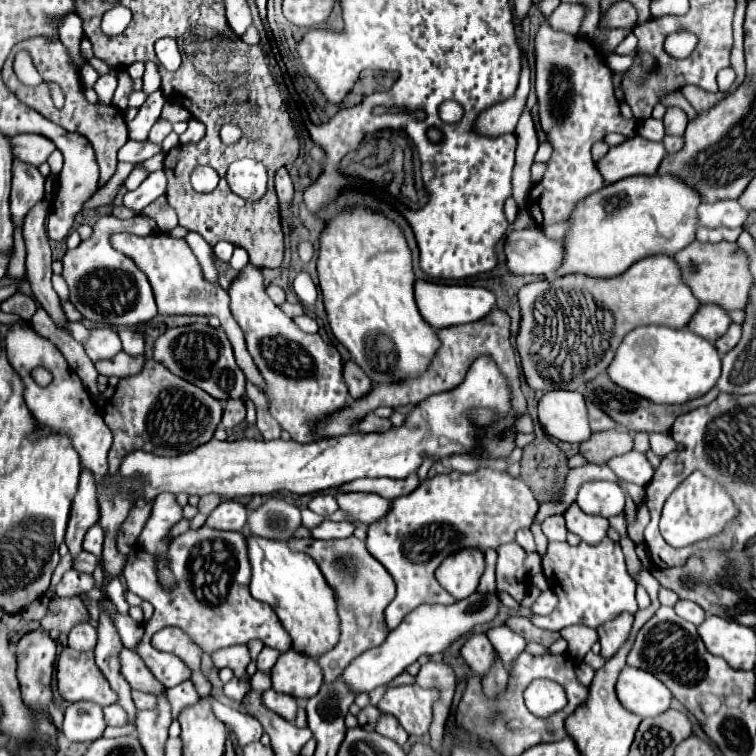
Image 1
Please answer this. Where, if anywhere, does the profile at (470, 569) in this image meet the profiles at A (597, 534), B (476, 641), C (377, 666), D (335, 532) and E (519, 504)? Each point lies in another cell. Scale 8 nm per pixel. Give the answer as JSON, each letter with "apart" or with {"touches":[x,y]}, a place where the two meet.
{"A":"apart","B":"apart","C":{"touches":[467,597]},"D":"apart","E":{"touches":[455,553]}}

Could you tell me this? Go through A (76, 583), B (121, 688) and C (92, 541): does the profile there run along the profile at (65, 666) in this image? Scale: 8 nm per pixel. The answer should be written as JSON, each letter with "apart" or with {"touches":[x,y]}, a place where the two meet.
{"A":"apart","B":{"touches":[104,676]},"C":"apart"}

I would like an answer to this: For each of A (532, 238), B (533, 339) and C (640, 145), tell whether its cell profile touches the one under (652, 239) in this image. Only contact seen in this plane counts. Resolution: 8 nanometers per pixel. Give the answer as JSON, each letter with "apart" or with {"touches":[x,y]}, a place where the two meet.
{"A":{"touches":[563,259]},"B":{"touches":[616,274]},"C":{"touches":[630,176]}}

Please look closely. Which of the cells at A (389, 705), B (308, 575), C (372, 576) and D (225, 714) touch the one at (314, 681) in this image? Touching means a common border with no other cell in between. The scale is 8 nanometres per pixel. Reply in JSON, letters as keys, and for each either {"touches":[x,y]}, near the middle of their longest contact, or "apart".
{"A":"apart","B":{"touches":[304,653]},"C":{"touches":[321,668]},"D":"apart"}

